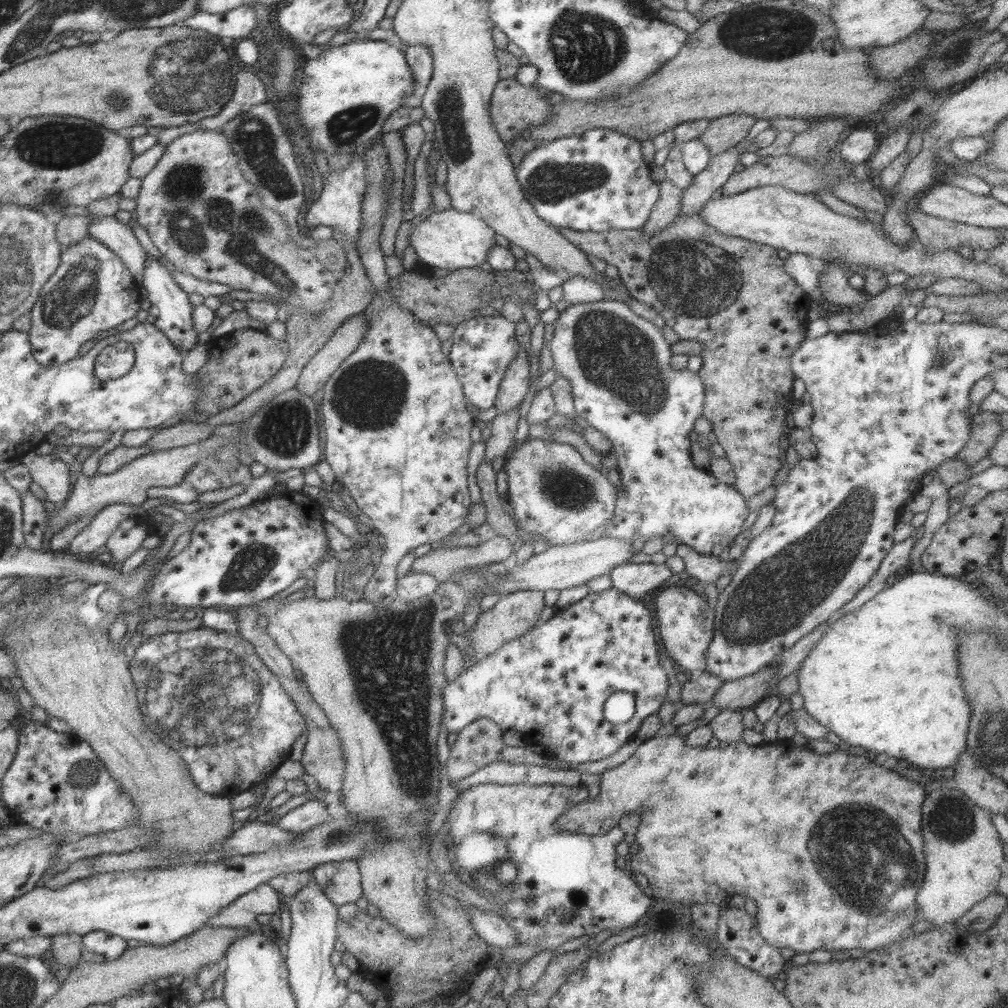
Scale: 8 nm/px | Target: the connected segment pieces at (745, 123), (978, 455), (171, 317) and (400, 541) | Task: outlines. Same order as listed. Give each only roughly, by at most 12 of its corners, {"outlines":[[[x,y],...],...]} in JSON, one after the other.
{"outlines":[[[732,113],[697,138],[711,155],[747,138],[756,119]],[[995,413],[970,417],[969,438],[955,457],[974,465],[1001,431]],[[145,256],[145,322],[187,353],[204,339],[170,272]],[[361,154],[369,328],[322,388],[325,462],[384,538],[363,600],[466,523],[469,429],[432,328],[393,304],[387,155]]]}

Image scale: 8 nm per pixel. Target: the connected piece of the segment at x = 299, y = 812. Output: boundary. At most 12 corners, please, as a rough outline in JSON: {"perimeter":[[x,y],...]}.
{"perimeter":[[309,800],[274,823],[296,836],[333,816],[321,800]]}

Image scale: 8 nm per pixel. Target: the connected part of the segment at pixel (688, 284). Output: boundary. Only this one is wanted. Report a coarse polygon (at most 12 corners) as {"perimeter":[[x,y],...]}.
{"perimeter":[[698,215],[555,229],[702,344],[701,416],[771,486],[809,296]]}

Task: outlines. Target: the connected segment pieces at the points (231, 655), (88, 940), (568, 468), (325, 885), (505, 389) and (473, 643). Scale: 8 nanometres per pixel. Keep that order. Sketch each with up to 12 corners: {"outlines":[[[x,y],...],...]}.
{"outlines":[[[143,638],[144,722],[205,794],[264,783],[305,718],[254,646]],[[103,931],[81,935],[80,961],[104,963],[126,940]],[[525,438],[503,460],[516,527],[570,546],[616,489],[573,447]],[[355,860],[326,862],[310,871],[335,906],[362,896]],[[520,347],[507,365],[493,404],[518,409],[529,392],[527,352]],[[543,591],[499,596],[480,612],[462,651],[463,667],[527,633],[544,608]]]}

